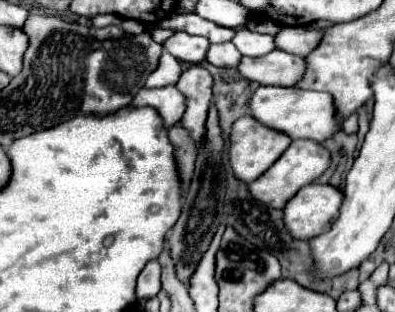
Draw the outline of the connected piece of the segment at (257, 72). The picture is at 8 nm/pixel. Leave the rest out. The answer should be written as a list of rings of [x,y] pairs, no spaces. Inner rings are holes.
[[[273,49],[265,57],[243,57],[237,69],[241,75],[261,85],[291,87],[299,83],[301,75],[305,73],[305,57]]]

